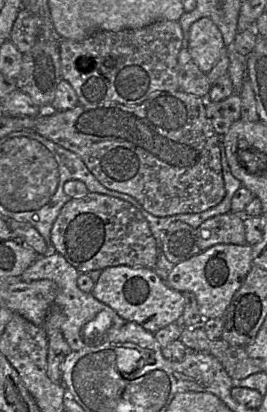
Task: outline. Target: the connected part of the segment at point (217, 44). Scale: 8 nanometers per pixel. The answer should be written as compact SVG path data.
M200 18L189 29L187 49L198 68L207 74L219 61L224 49L223 36L209 18Z

